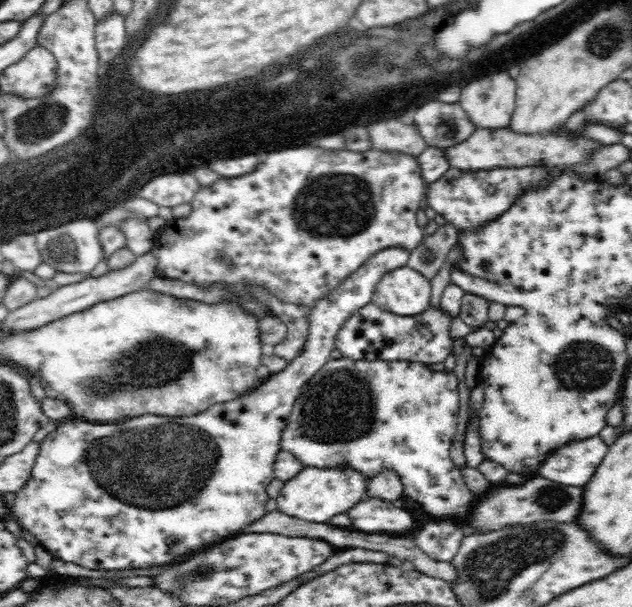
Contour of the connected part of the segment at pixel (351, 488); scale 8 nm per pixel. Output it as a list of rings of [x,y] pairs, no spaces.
[[[337,465],[335,468],[304,467],[297,476],[284,482],[280,493],[274,498],[276,510],[310,523],[327,523],[335,514],[347,513],[366,497],[368,481],[369,478],[363,473],[345,465]]]

